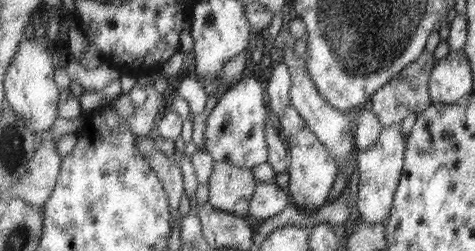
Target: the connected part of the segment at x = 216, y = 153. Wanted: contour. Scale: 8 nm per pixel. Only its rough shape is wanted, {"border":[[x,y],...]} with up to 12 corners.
{"border":[[245,75],[206,120],[204,150],[239,168],[268,163],[265,85]]}

